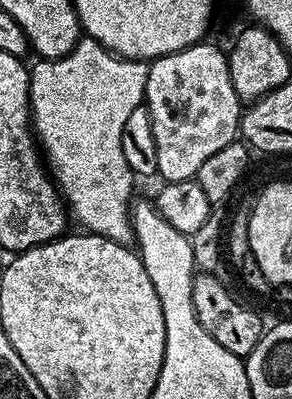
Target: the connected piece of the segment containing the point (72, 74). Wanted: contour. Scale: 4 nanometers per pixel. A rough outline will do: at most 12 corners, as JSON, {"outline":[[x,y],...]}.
{"outline":[[82,38],[29,115],[86,233],[134,243],[123,126],[149,64]]}

